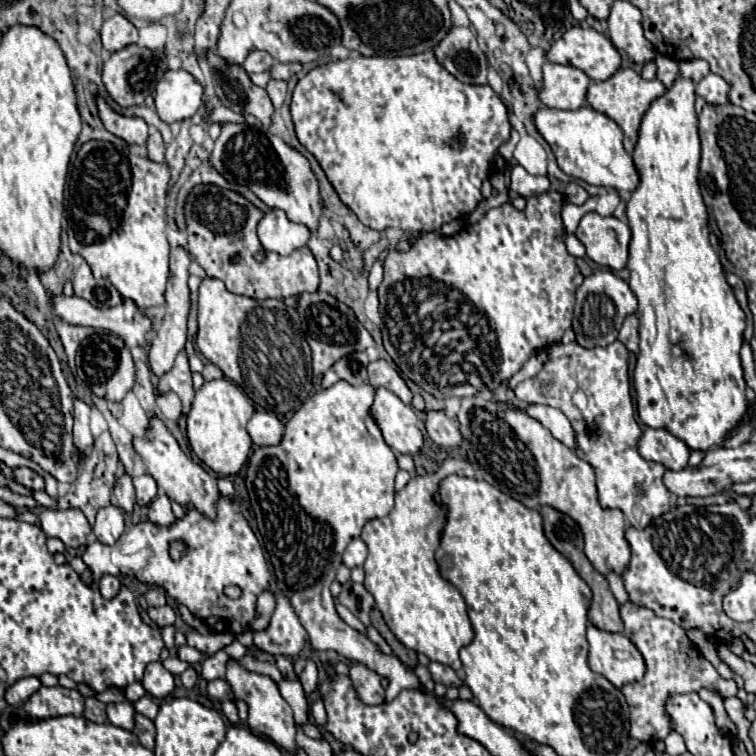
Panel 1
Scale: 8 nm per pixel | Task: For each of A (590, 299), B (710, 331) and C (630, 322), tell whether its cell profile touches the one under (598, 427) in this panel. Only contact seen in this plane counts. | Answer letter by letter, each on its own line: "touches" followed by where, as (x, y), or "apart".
A: touches (594, 346)
B: touches (633, 399)
C: touches (625, 347)

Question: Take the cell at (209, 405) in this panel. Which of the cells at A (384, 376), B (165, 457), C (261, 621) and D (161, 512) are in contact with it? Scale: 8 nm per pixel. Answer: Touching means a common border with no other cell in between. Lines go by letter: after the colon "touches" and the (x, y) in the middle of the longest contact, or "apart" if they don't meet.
A: apart
B: touches (199, 461)
C: apart
D: apart

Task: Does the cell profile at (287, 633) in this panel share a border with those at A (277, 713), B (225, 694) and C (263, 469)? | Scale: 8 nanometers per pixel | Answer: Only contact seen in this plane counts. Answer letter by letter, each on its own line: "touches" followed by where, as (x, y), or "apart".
A: apart
B: apart
C: touches (293, 608)

